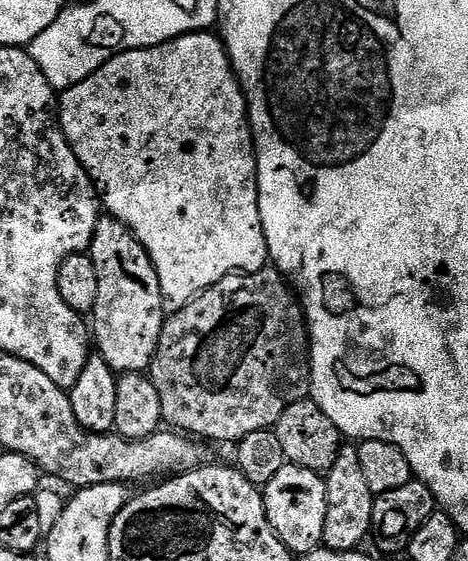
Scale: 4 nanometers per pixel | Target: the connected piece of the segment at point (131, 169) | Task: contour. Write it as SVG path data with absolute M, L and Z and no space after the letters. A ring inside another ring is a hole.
M193 31L177 39L166 41L153 47L139 47L137 51L121 51L106 65L102 65L86 81L69 87L58 99L58 122L61 131L68 139L72 152L80 159L80 164L88 170L88 175L98 188L99 198L109 216L127 223L136 240L146 249L152 258L154 269L158 273L160 291L169 308L179 309L200 295L206 288L222 281L227 275L260 271L269 266L268 246L262 229L260 216L260 190L256 184L256 144L252 138L252 129L248 121L248 102L244 88L232 70L232 60L224 48L219 34L208 31Z

